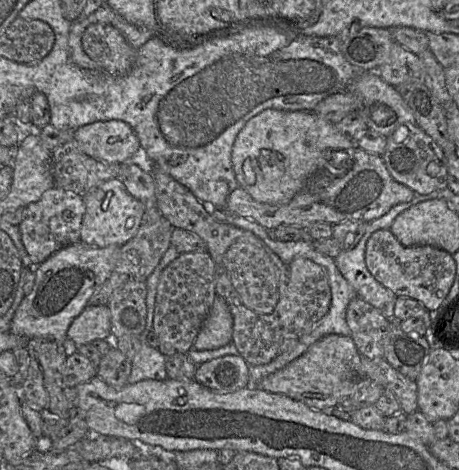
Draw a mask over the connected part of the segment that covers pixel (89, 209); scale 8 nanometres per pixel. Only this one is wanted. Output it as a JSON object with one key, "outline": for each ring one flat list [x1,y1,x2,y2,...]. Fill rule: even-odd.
{"outline":[[119,178,107,180,97,187,93,187,83,196,85,213,83,216,80,241,83,243,104,248,110,245,124,245,132,239,146,213,145,204,133,197]]}

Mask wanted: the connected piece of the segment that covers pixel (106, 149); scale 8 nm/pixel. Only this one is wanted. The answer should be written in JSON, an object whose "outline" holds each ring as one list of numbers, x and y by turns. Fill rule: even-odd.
{"outline":[[120,120,97,121,74,131,73,138,88,156,107,163,121,164,141,147,129,124]]}

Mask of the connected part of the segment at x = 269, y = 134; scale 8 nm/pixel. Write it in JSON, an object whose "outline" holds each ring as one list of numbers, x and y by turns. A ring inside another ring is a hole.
{"outline":[[266,109,252,117,238,133,231,162,239,186,254,200,287,204,313,177,320,176,320,170,329,170,331,151,344,152,354,146,355,141,313,111]]}

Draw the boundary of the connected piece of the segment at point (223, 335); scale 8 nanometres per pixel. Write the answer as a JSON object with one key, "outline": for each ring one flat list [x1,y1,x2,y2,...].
{"outline":[[215,297,214,303,206,317,195,341,196,350,211,350,232,342,233,318,226,301]]}

